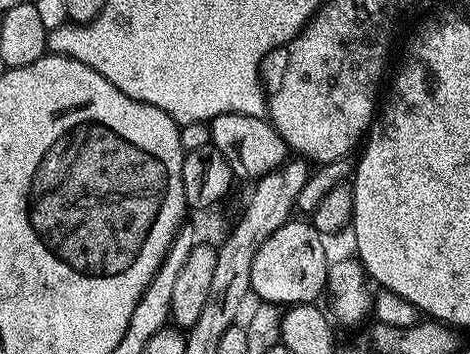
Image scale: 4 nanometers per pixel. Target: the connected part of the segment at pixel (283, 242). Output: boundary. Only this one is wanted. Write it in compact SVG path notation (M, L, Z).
M309 221L285 222L272 236L260 244L260 252L256 252L256 260L252 260L250 273L250 289L255 299L272 302L282 308L299 304L310 304L318 293L326 290L326 272L328 257L323 235Z

